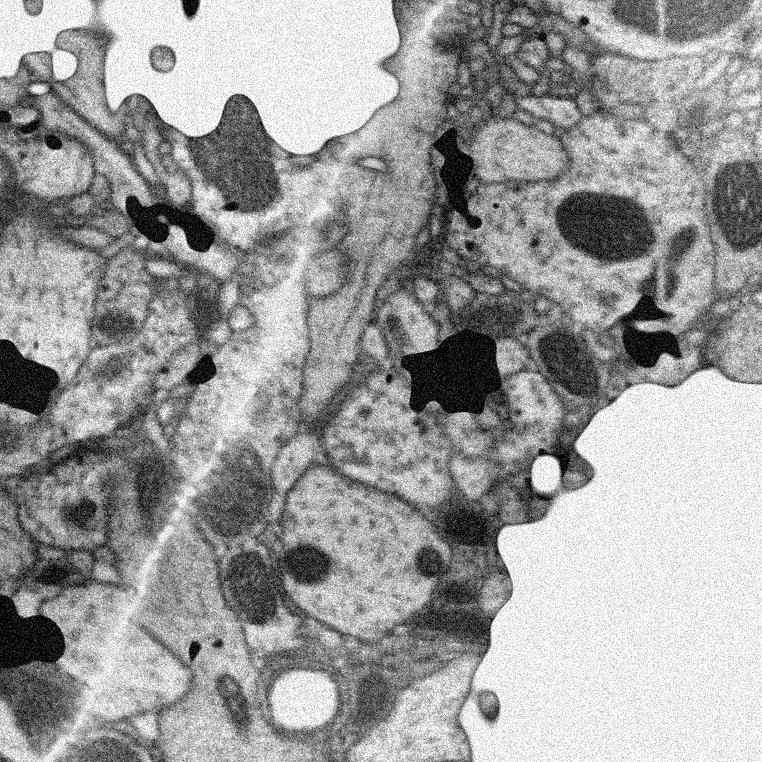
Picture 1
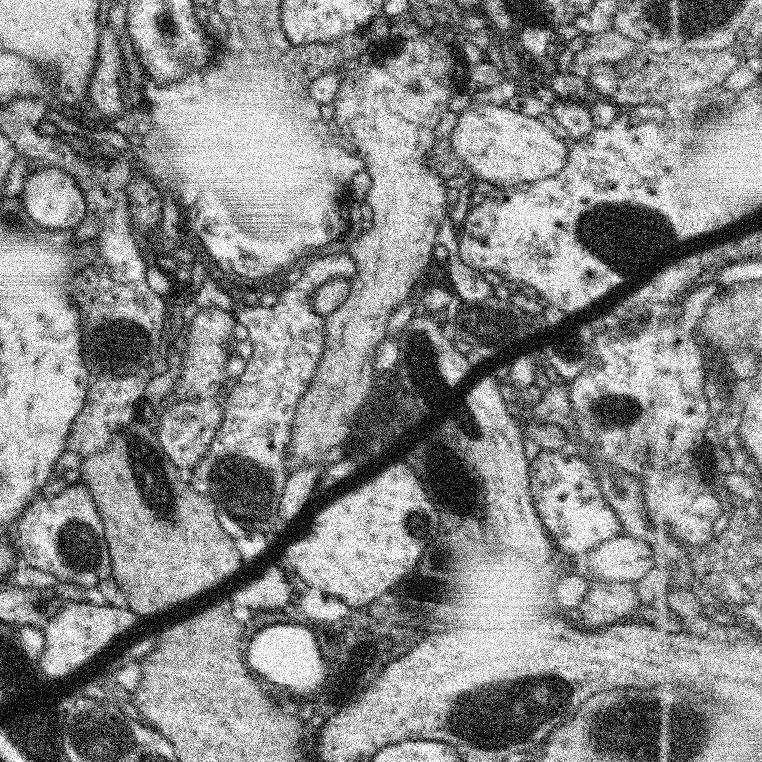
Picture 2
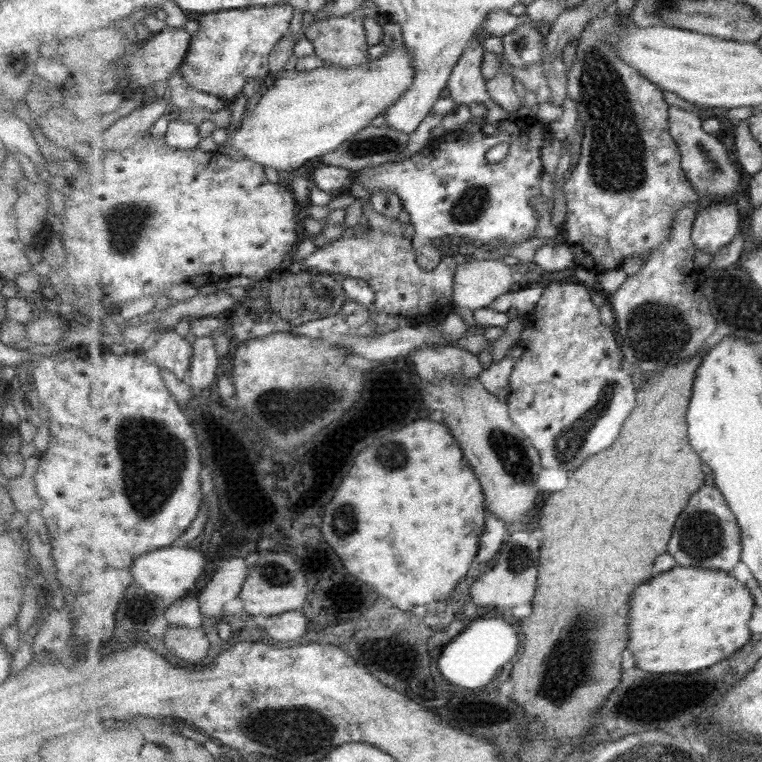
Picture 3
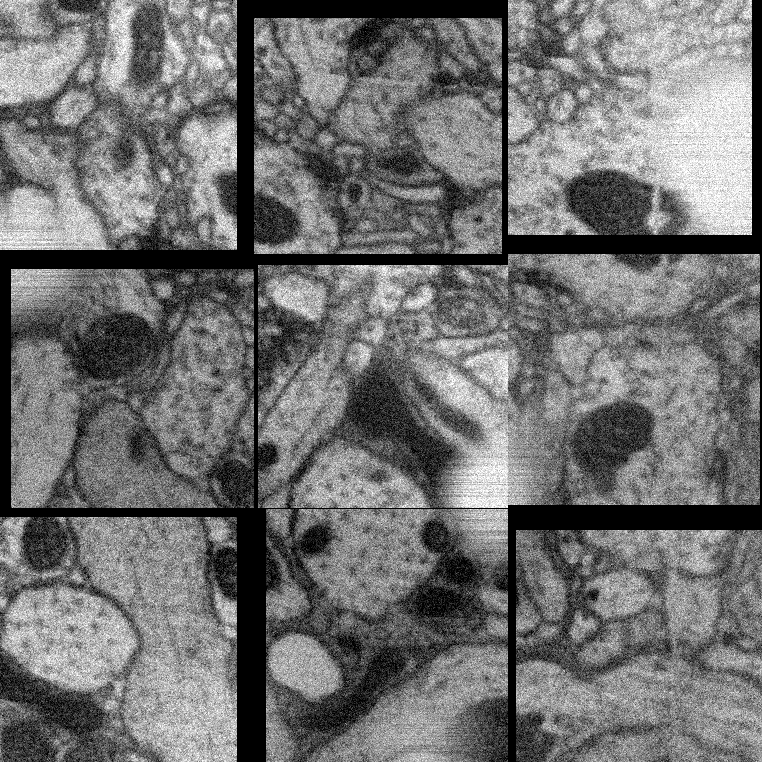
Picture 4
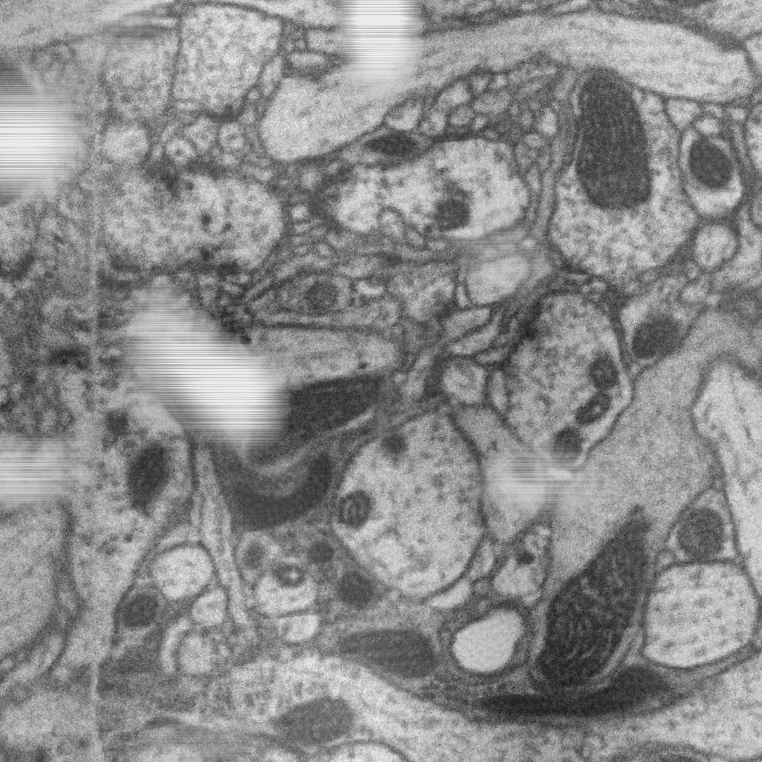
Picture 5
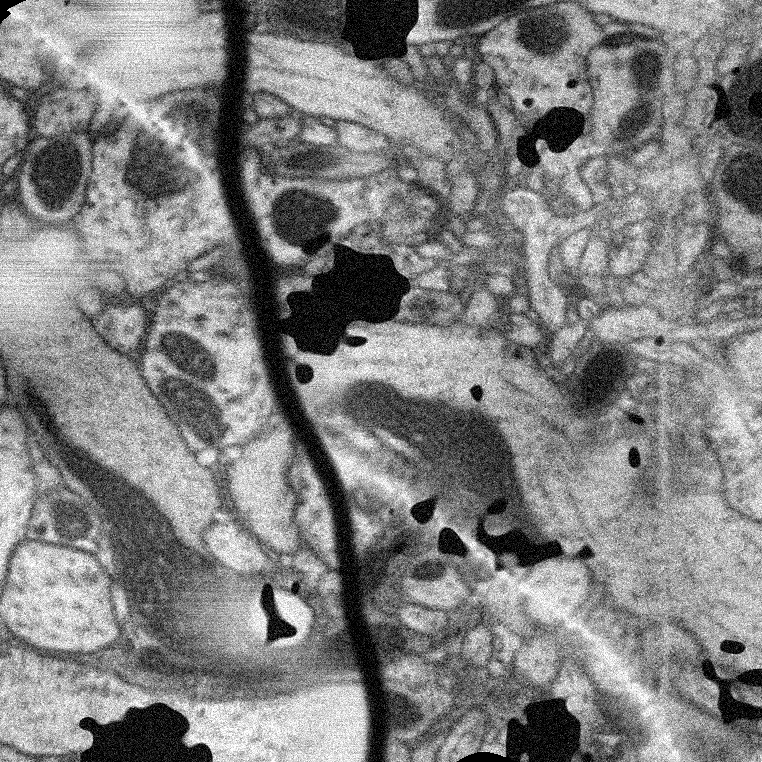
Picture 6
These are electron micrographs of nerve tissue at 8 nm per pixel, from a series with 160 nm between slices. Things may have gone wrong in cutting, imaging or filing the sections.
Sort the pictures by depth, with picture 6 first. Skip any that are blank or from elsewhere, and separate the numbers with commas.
6, 5, 3, 4, 2, 1

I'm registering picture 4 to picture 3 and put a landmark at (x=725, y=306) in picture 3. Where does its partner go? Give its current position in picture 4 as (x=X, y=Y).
(x=46, y=320)

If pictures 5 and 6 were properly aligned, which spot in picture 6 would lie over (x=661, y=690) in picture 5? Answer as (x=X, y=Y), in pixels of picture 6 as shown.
(x=106, y=679)

